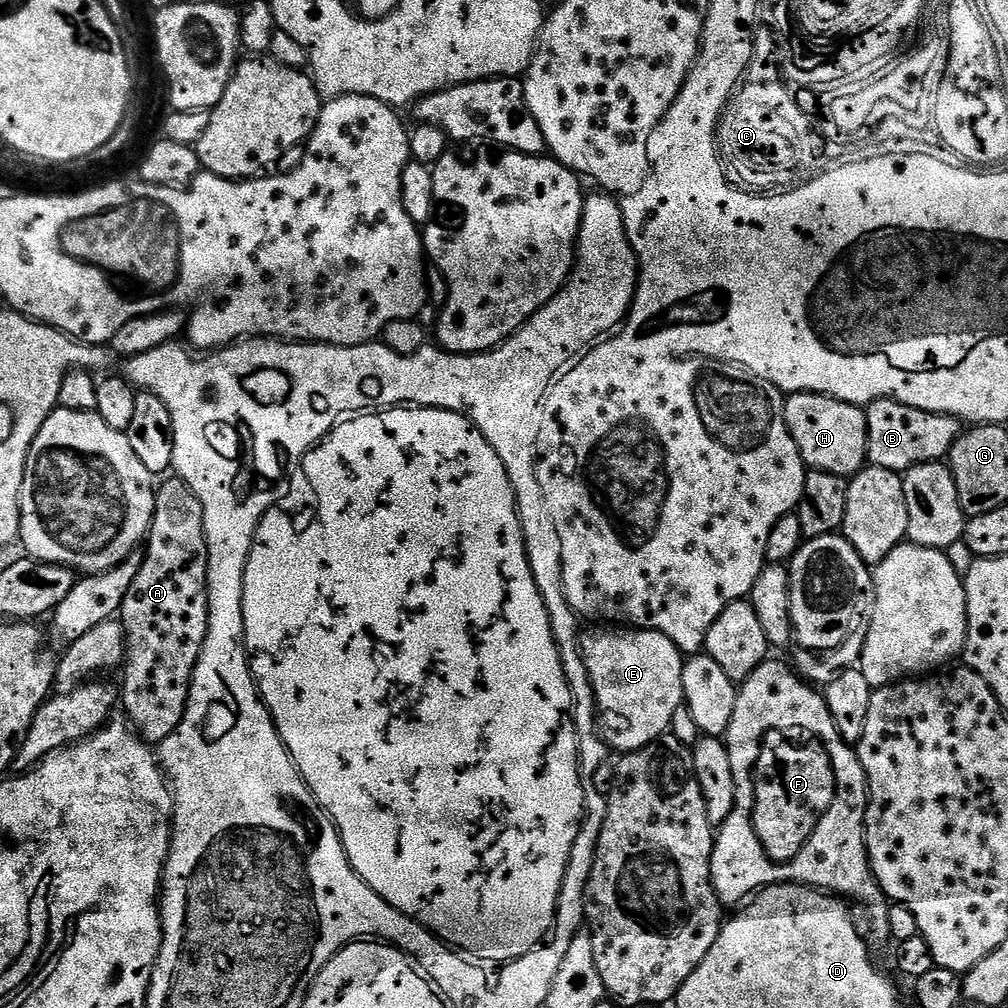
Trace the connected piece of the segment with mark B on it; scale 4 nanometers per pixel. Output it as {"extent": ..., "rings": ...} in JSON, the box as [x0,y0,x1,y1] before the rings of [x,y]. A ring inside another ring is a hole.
{"extent":[866,400,961,474],"rings":[[[874,400],[866,408],[867,463],[903,474],[919,464],[943,461],[961,431],[961,421],[954,416],[918,410],[897,400]]]}

